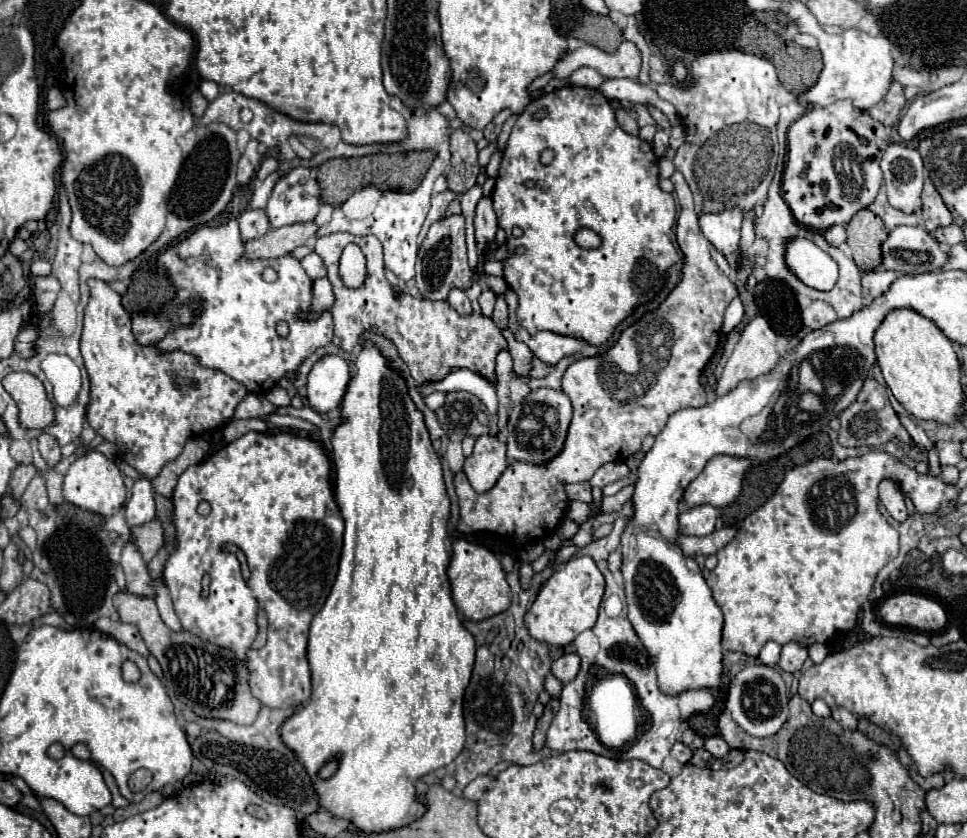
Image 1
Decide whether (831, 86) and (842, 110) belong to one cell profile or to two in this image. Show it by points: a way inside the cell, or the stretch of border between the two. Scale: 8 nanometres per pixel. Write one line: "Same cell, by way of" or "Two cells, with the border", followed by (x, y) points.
Two cells, with the border (810, 106), (829, 106), (838, 100), (850, 99), (854, 106), (857, 106), (860, 110), (868, 111)

